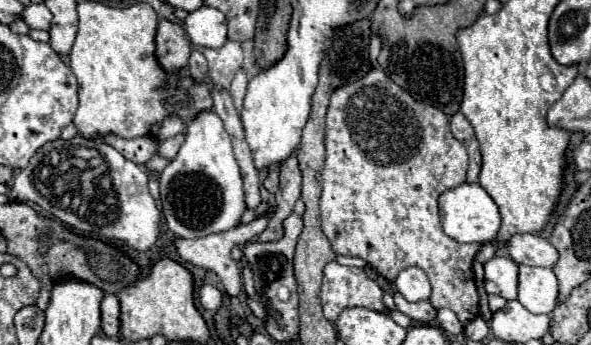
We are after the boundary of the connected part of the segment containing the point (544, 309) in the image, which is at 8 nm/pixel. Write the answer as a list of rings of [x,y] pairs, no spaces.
[[[519,266],[517,300],[533,314],[551,314],[557,306],[557,278],[551,268]]]

